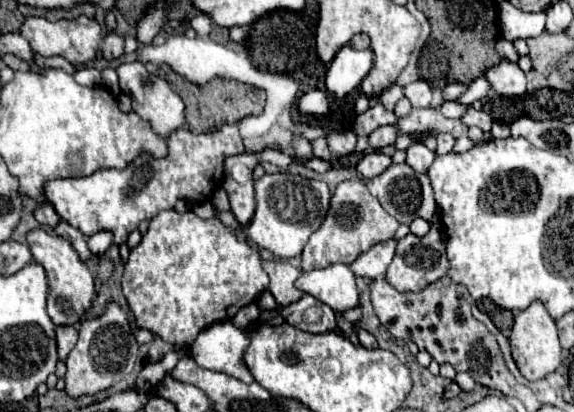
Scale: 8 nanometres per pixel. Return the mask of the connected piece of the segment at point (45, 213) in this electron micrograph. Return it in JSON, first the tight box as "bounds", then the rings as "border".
{"bounds":[33,203,59,227],"border":[[[49,203],[39,205],[33,215],[35,215],[35,219],[37,219],[39,223],[45,223],[45,225],[49,225],[49,227],[55,227],[57,221],[59,221],[59,215],[55,213],[53,205],[49,205]]]}

